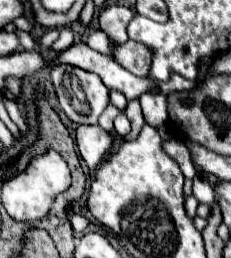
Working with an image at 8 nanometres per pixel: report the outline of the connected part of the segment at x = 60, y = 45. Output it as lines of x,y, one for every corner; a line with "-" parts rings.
62,28
58,39
52,44
51,49
57,53
64,51
73,44
74,36
71,29

